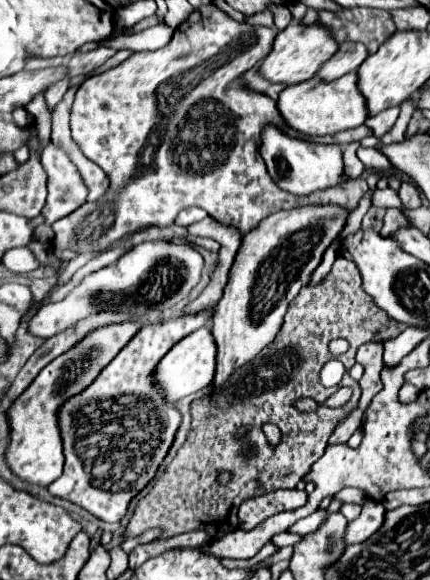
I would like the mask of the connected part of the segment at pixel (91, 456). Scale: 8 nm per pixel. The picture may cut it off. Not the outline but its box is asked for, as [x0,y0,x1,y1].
[49,307,215,523]

